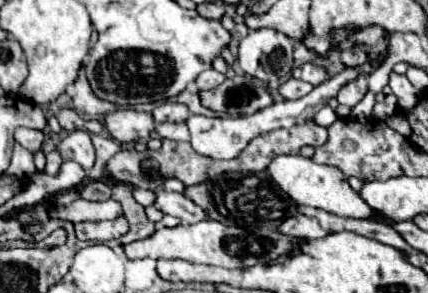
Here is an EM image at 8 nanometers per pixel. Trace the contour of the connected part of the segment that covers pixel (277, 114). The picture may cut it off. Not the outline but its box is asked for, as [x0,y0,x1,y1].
[186,60,374,160]

